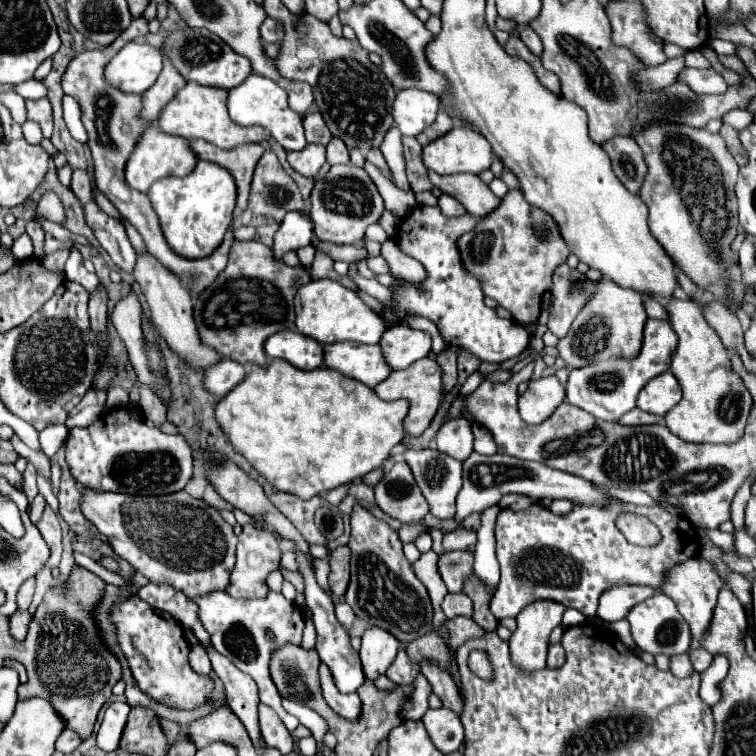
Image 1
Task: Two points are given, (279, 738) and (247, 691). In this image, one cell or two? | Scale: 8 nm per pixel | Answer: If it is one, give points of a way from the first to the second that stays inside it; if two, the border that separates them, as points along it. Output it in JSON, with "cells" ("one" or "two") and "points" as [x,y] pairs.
{"cells":"two","points":[[260,703],[258,707],[258,719],[261,737]]}

